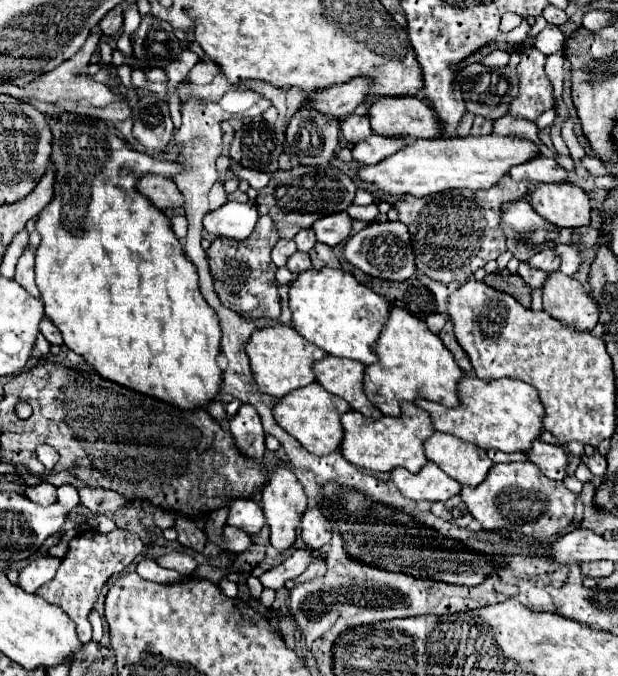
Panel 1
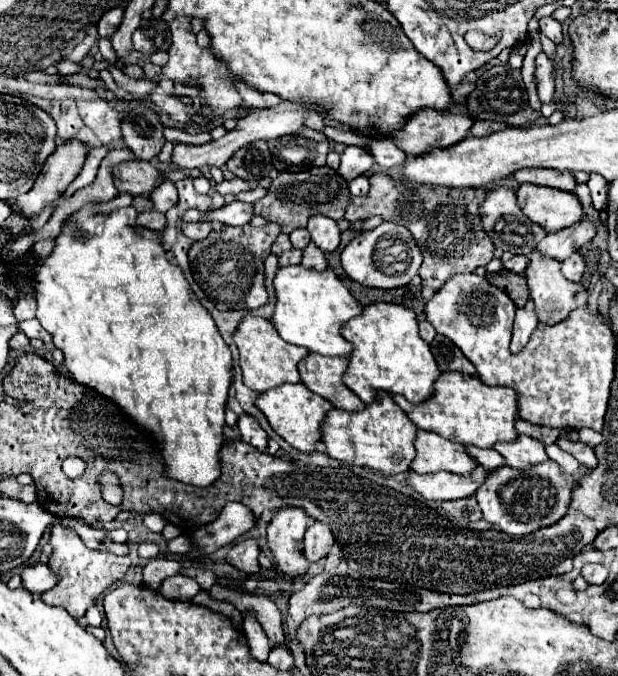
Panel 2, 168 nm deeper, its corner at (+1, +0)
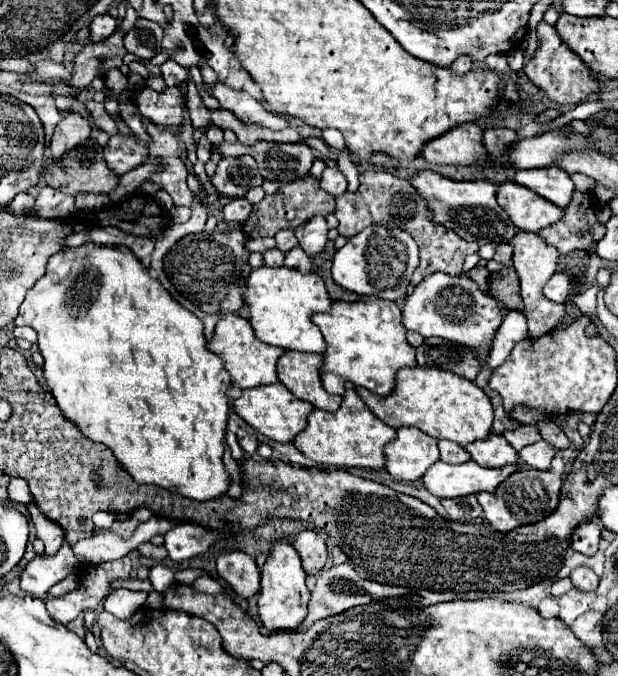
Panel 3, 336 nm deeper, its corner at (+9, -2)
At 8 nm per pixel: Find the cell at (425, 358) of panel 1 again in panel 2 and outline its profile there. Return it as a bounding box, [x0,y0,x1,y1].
[343,303,441,403]

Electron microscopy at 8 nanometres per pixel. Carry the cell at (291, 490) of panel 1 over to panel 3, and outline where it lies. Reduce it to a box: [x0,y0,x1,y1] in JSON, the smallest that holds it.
[259,541,309,631]

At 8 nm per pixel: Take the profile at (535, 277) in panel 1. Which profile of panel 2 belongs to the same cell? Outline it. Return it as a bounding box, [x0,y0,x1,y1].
[505,255,529,273]

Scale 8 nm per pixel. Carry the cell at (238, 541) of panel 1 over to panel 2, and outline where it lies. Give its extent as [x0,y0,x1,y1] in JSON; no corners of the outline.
[227,539,261,575]

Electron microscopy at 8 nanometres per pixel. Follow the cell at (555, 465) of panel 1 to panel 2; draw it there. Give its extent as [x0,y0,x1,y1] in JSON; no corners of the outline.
[495,435,549,469]

